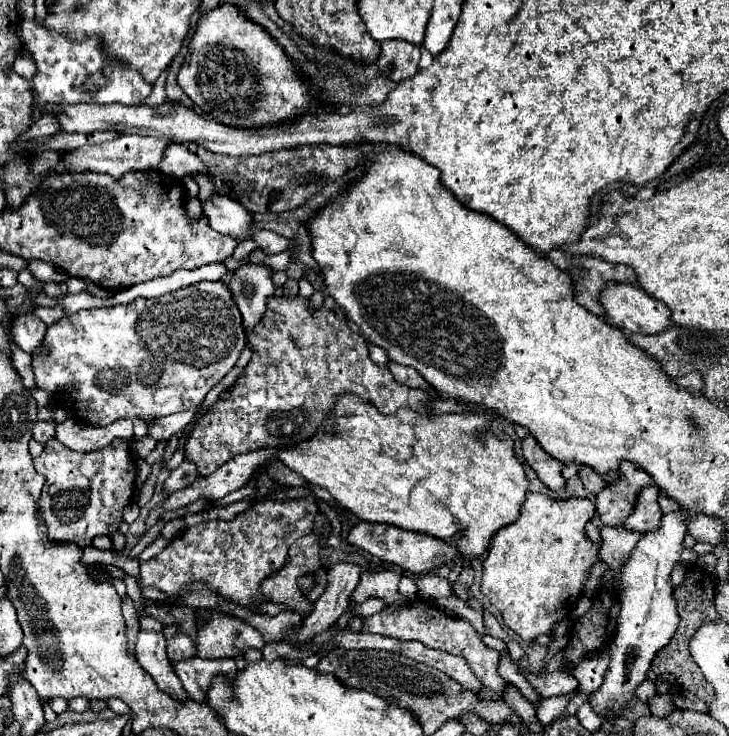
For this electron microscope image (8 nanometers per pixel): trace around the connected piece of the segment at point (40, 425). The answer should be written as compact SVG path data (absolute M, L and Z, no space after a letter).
M38 421L38 423L34 425L34 429L32 429L34 439L40 441L40 443L46 443L48 439L54 437L54 427L56 427L56 425L54 425L52 421Z

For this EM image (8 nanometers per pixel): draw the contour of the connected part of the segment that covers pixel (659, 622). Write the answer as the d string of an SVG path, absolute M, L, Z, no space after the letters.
M688 511L668 513L662 517L660 529L654 533L644 533L638 545L634 547L630 559L622 567L622 587L620 587L620 615L618 615L618 627L610 641L610 655L612 663L604 677L604 683L598 691L592 693L590 705L596 713L602 713L606 717L618 715L618 707L628 707L628 701L634 695L634 689L638 683L646 679L646 673L650 669L650 663L654 655L668 645L670 637L674 635L678 627L678 613L676 603L672 599L672 587L670 587L670 571L678 561L696 561L696 553L682 547L682 539L686 535L686 519Z

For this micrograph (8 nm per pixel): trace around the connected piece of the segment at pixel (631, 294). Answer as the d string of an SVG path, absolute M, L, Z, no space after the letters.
M606 283L600 293L600 305L606 309L608 321L620 329L626 329L628 333L652 335L652 333L660 333L672 325L670 309L662 301L646 295L638 285L632 285L632 283Z

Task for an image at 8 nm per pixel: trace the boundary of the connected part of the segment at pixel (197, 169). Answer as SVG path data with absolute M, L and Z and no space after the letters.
M172 143L164 149L164 159L160 161L160 171L170 177L184 177L190 173L206 173L206 167L198 159L198 155L190 153L184 145Z

